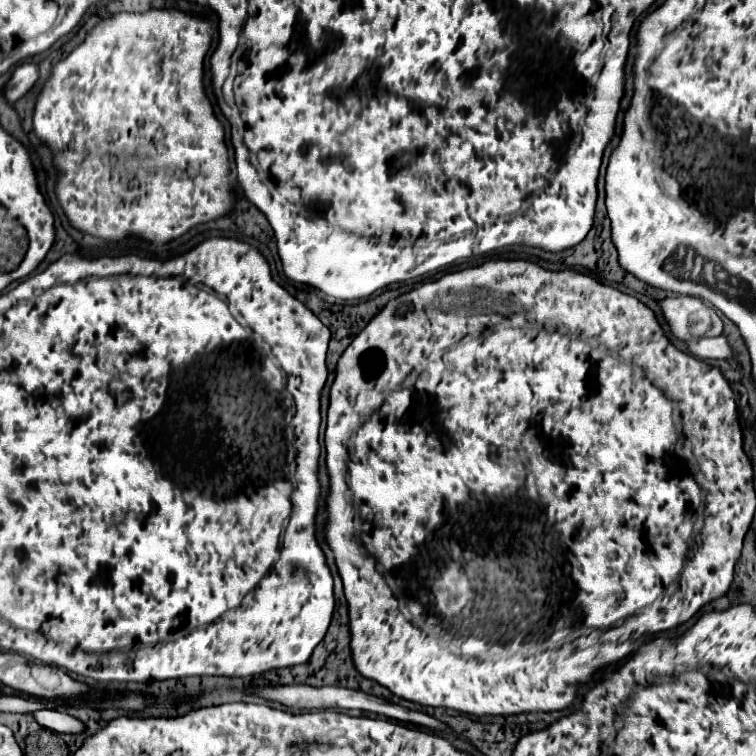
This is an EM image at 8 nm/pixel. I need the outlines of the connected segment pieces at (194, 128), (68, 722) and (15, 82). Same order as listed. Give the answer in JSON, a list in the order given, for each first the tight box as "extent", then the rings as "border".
[{"extent":[34,9,232,246],"border":[[[150,9],[146,13],[116,13],[102,23],[98,23],[82,45],[78,45],[64,61],[60,61],[54,69],[50,79],[46,81],[34,109],[34,131],[40,139],[44,139],[52,151],[54,161],[60,169],[60,181],[58,181],[58,199],[68,215],[70,223],[86,231],[90,235],[102,237],[102,239],[123,239],[135,236],[152,246],[163,245],[184,235],[188,229],[192,229],[198,223],[206,223],[212,219],[218,219],[226,215],[232,209],[232,191],[230,191],[230,171],[228,171],[228,151],[224,145],[224,133],[222,125],[214,117],[212,103],[208,101],[202,85],[202,67],[204,67],[204,55],[210,47],[210,23],[192,17],[180,11],[156,11]]]},{"extent":[32,709,84,733],"border":[[[40,709],[40,711],[34,711],[32,717],[36,719],[36,723],[40,723],[42,727],[56,731],[56,733],[80,733],[80,731],[84,731],[84,725],[76,717],[62,713],[62,711]]]},{"extent":[6,63,40,103],"border":[[[22,63],[14,71],[12,79],[6,85],[6,99],[10,103],[18,101],[22,95],[26,95],[32,89],[32,85],[38,81],[38,77],[40,77],[40,73],[38,73],[38,65],[36,63]]]}]

